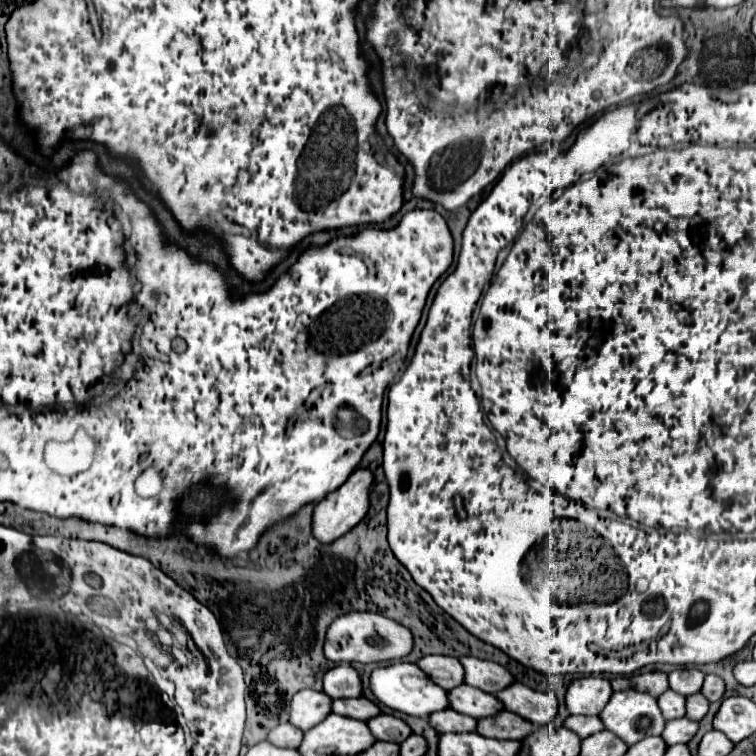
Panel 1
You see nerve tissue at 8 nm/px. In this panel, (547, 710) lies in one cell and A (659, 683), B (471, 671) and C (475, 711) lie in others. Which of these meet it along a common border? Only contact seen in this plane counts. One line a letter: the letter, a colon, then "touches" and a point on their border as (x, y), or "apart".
A: apart
B: touches (505, 688)
C: touches (500, 701)

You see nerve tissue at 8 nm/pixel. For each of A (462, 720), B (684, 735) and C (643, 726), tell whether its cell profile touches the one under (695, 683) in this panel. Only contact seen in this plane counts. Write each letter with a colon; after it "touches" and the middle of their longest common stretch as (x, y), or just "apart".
A: apart
B: apart
C: apart

